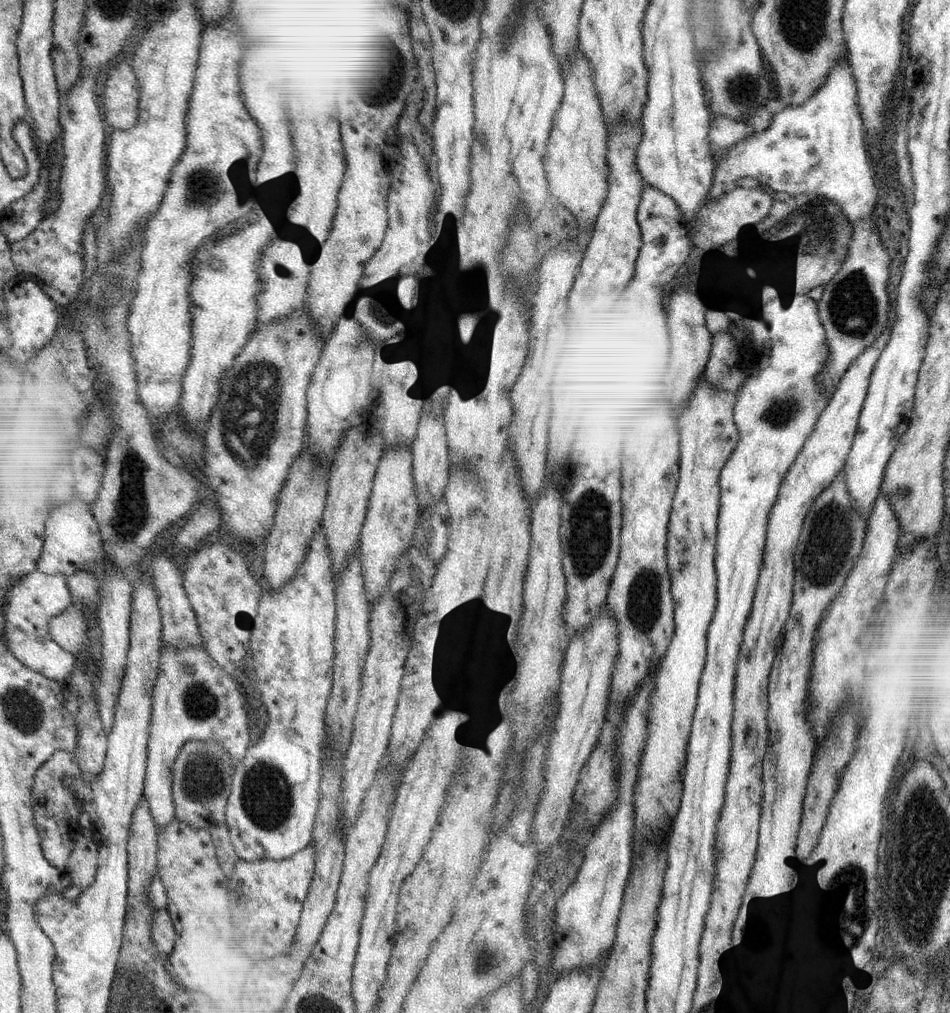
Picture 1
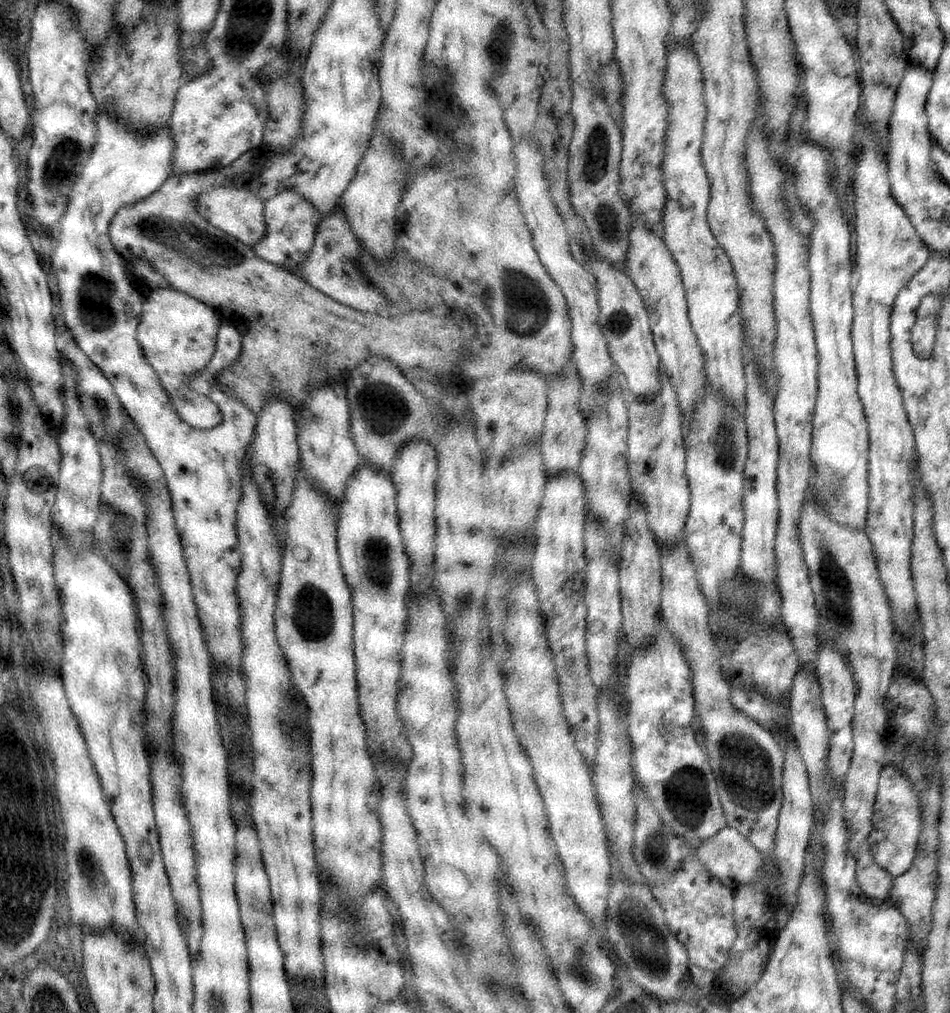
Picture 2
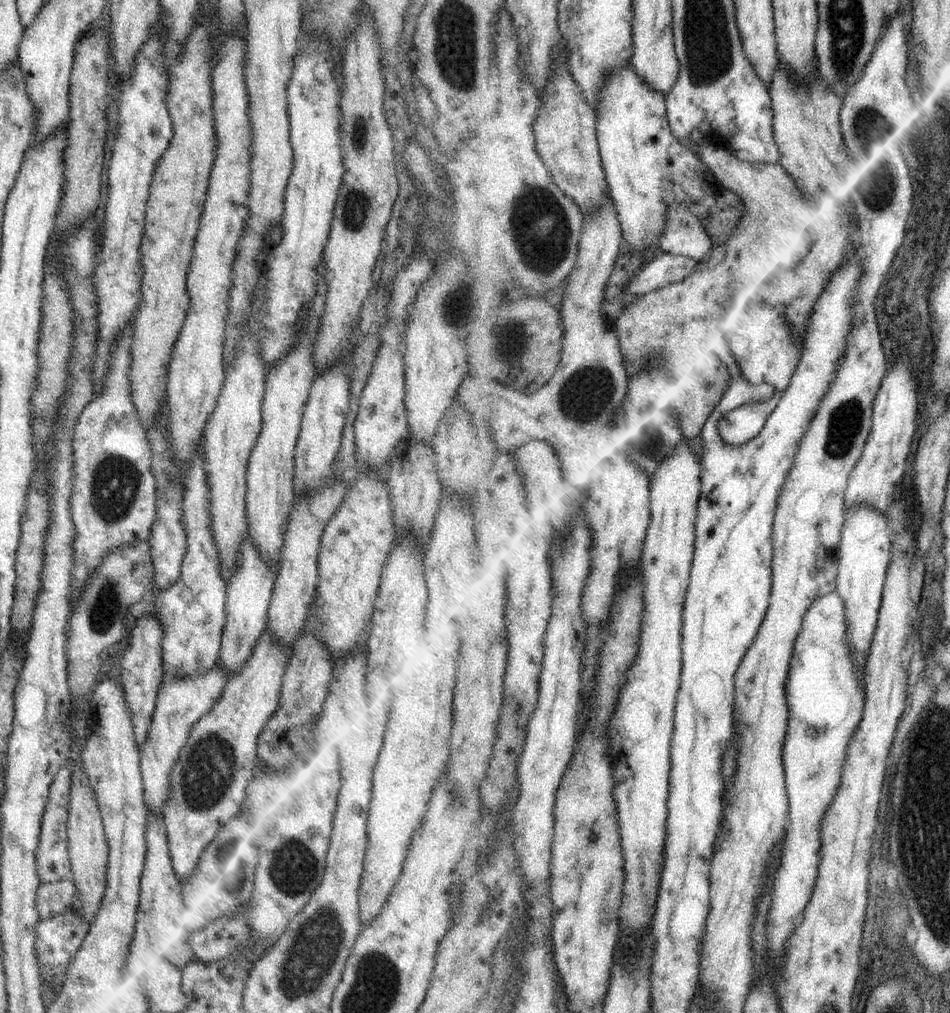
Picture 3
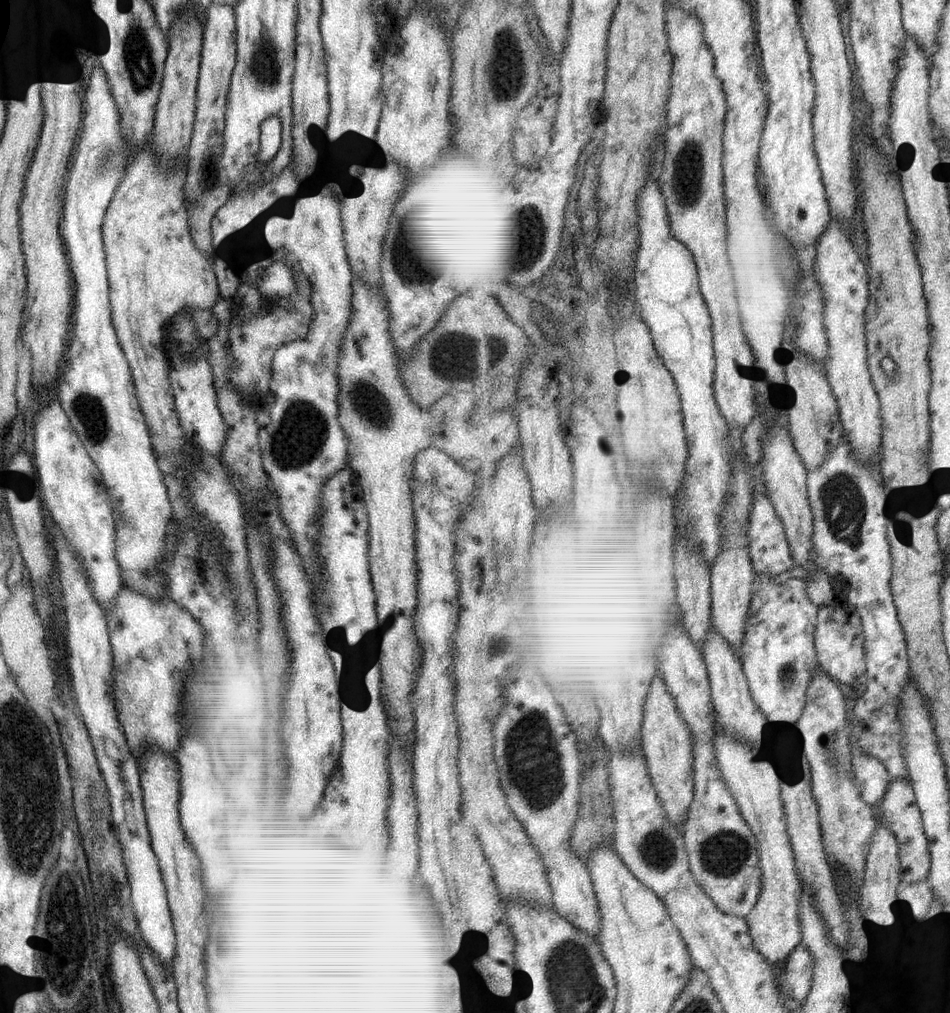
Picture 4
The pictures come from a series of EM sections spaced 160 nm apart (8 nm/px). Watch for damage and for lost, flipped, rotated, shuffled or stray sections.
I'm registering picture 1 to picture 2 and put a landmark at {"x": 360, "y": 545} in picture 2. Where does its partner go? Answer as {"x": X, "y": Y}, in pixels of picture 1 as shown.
{"x": 603, "y": 518}

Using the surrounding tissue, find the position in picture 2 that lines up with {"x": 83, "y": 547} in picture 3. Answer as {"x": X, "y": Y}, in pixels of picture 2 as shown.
{"x": 870, "y": 556}

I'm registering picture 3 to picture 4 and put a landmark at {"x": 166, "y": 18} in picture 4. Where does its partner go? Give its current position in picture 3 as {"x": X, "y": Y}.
{"x": 810, "y": 15}

